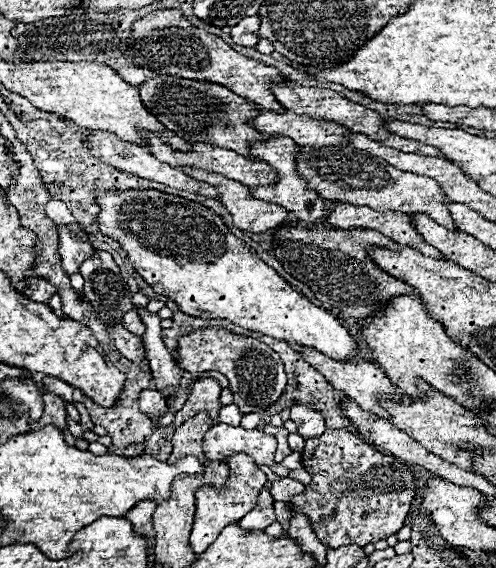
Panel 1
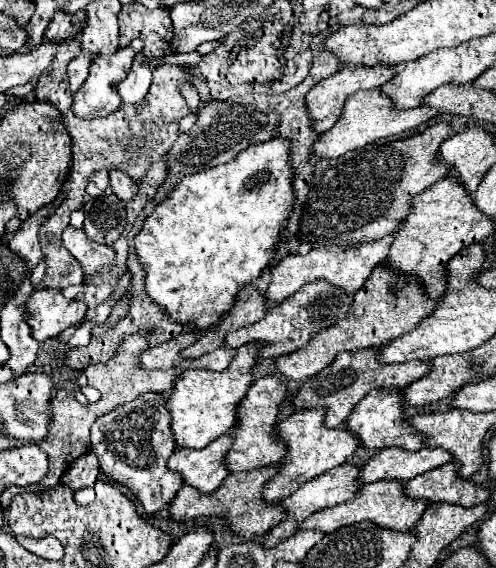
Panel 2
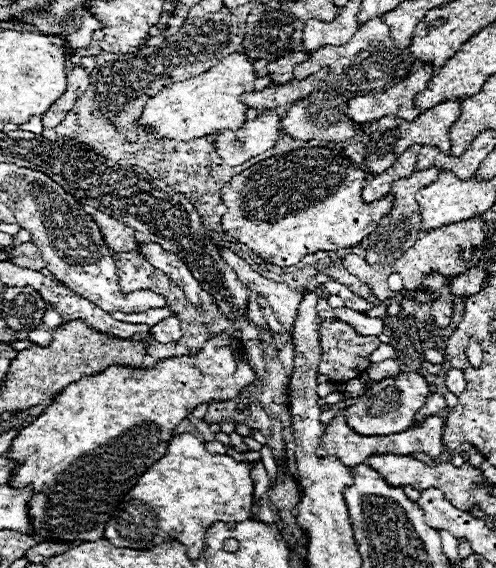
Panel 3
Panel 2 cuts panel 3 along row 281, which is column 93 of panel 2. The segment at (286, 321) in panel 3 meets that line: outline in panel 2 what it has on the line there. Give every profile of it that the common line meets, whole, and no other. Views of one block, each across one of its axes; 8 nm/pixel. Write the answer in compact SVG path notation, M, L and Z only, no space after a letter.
M68 226L62 234L64 246L70 250L70 254L84 266L84 274L94 274L100 266L114 262L114 250L112 246L98 244L88 240L84 230L78 230L74 226Z

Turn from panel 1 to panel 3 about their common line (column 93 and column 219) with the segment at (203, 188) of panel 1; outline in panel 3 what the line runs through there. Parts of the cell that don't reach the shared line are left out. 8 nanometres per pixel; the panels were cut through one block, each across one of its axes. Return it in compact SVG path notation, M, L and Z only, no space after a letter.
M268 110L254 120L244 122L238 130L220 130L214 146L228 166L240 166L246 160L276 146L280 136L280 116Z

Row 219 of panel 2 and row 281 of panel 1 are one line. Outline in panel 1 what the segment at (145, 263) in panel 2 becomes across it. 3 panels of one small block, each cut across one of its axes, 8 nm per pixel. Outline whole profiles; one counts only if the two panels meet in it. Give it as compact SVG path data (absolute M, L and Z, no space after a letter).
M130 190L124 194L104 192L98 196L98 206L100 232L118 240L136 272L154 292L170 296L184 314L230 320L240 328L282 342L312 346L340 362L358 356L358 342L340 320L298 294L248 244L236 238L218 214L202 204L156 190Z

